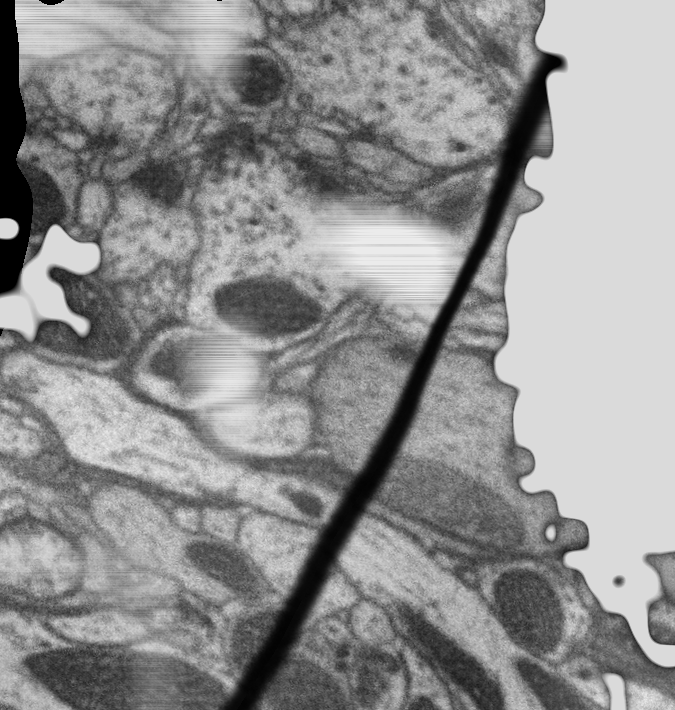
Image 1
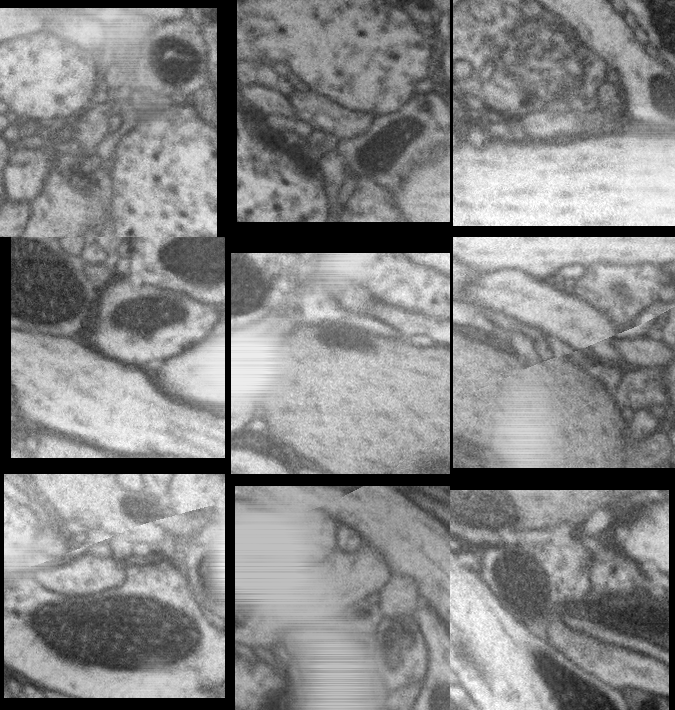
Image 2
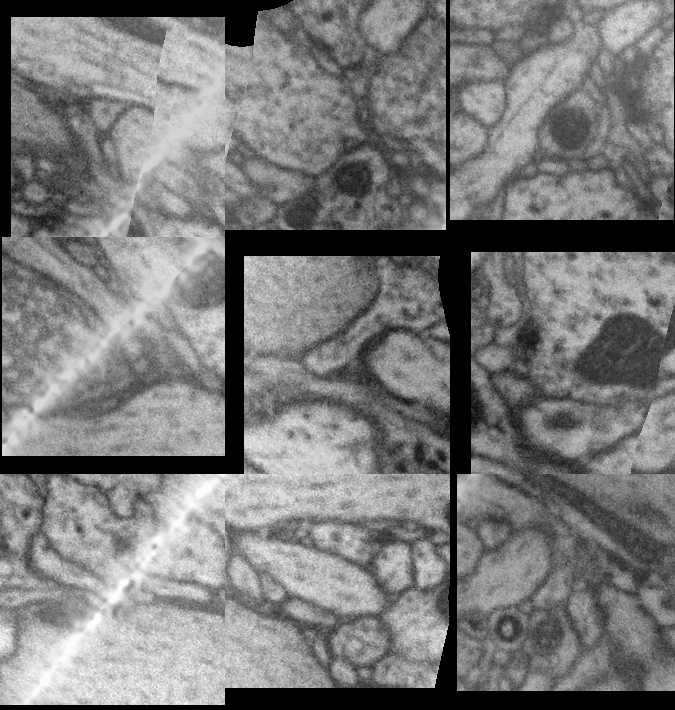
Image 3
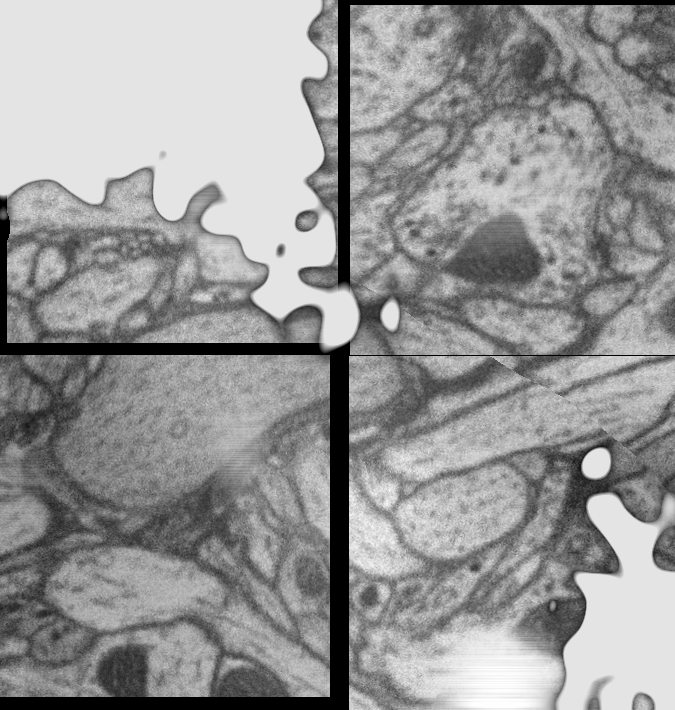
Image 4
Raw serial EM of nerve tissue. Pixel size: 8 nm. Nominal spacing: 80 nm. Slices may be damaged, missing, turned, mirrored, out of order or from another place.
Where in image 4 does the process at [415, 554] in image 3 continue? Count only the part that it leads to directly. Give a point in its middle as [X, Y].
[16, 270]

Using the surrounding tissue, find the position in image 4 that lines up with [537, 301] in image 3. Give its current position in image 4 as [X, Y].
[592, 203]

